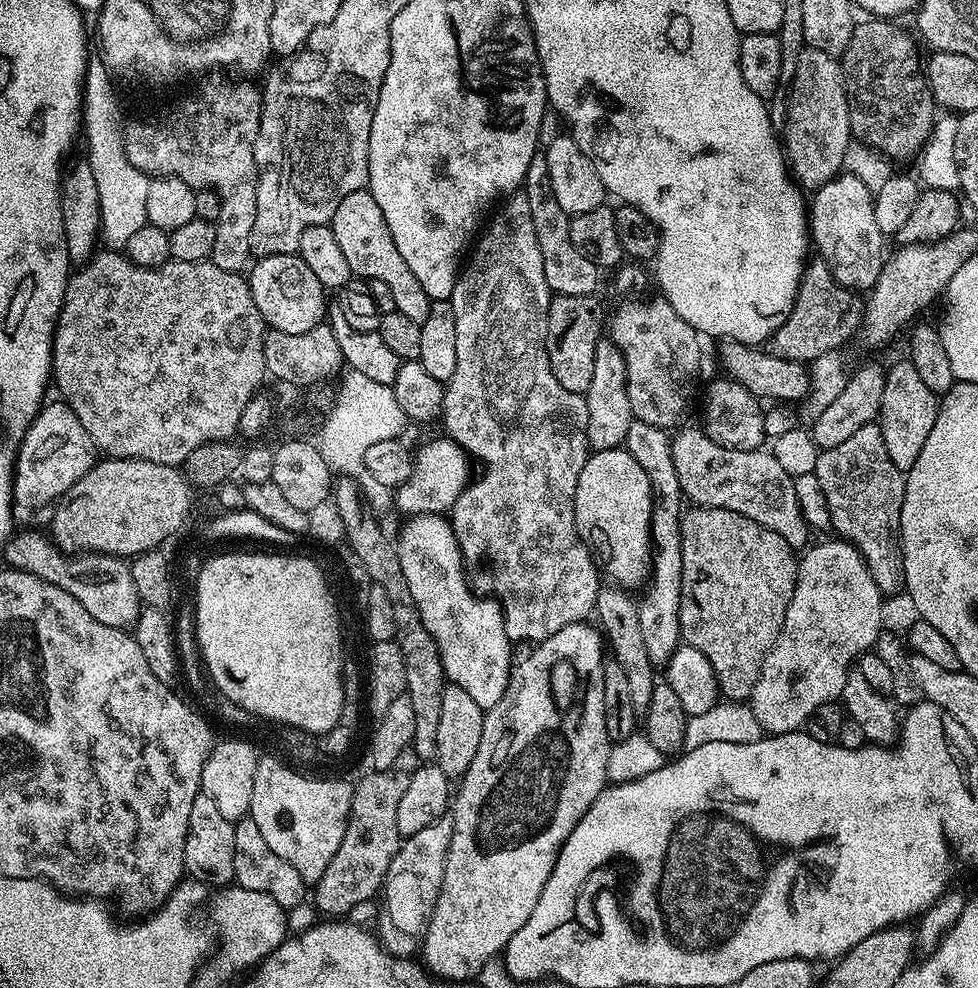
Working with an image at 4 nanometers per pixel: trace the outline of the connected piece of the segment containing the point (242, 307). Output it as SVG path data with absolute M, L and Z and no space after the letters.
M97 251L87 264L79 265L69 275L64 291L64 301L56 319L52 335L51 383L61 392L63 399L74 410L78 422L86 426L86 434L95 442L105 457L118 460L145 460L173 466L183 465L184 459L198 446L206 442L232 440L237 435L242 409L252 396L261 391L260 383L266 380L264 370L264 334L266 325L258 306L254 306L252 291L247 279L239 272L218 270L211 259L182 261L171 259L161 268L143 268L129 260L127 255L116 252Z

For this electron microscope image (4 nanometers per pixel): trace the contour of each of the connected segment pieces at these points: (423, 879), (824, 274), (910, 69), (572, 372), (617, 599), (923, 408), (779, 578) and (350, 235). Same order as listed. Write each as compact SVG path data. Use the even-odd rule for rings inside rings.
M445 814L426 826L426 830L418 830L418 834L407 837L401 843L398 854L394 854L394 862L390 862L382 889L384 921L380 928L388 935L383 937L382 947L394 957L411 957L412 951L421 947L420 935L427 929L442 890L442 878L446 874L446 858L453 834L452 817Z
M812 258L807 261L804 279L796 295L796 305L778 330L768 337L766 351L774 358L786 358L790 362L807 365L822 354L841 351L844 343L855 332L861 331L864 322L865 301L851 288L842 287L834 278L832 268L823 258Z
M864 18L859 21L854 30L854 34L850 38L850 46L844 51L842 57L842 67L844 69L844 89L848 95L848 113L850 114L850 126L852 127L853 137L863 144L867 144L872 150L880 152L881 155L887 157L889 161L908 160L912 155L914 157L928 143L929 136L932 135L934 122L938 118L938 105L932 98L932 92L928 88L928 79L924 77L924 69L922 60L916 57L916 44L903 32L900 28L895 28L895 23L889 22L884 18Z
M553 295L548 307L548 357L554 378L566 390L587 393L590 378L594 374L594 350L606 328L604 308L599 295L557 296ZM602 331L603 332L600 332Z
M608 586L601 587L598 598L596 599L596 611L594 613L595 619L600 619L599 627L602 629L603 639L606 641L607 647L614 655L615 663L622 666L622 670L628 679L630 686L630 699L634 702L634 710L638 714L643 714L650 706L650 694L654 694L656 685L658 683L657 677L652 677L654 665L652 659L646 654L646 642L642 639L642 626L640 625L640 606L635 596L629 589L623 586L612 586L616 588L608 588Z
M903 359L892 369L887 369L878 423L882 430L882 442L886 442L886 454L890 454L890 462L894 462L900 472L907 474L914 462L918 462L918 454L922 454L922 446L926 446L930 430L934 430L938 396L930 390L930 386L926 386L926 382L922 382L911 359Z
M692 506L681 515L680 541L682 542L682 594L680 595L680 609L678 610L678 622L680 623L680 639L689 644L694 650L700 650L710 662L712 672L716 676L716 686L719 695L728 702L744 702L749 699L758 682L758 674L762 670L764 660L768 656L773 644L780 636L780 631L786 618L786 610L790 606L790 598L796 589L796 570L798 556L794 549L788 545L782 534L774 534L774 530L766 530L766 526L758 526L750 518L738 514L729 508L701 508Z
M361 190L346 194L346 198L338 202L338 210L334 210L330 227L334 230L334 238L342 249L342 255L346 262L350 262L353 277L363 278L368 282L382 282L382 286L386 286L394 297L396 311L406 314L406 318L411 318L413 322L424 324L434 301L426 294L426 290L422 290L418 278L414 278L414 270L406 266L406 258L398 254L390 226L386 226L386 218L382 218L382 210L378 202L374 202L372 193Z

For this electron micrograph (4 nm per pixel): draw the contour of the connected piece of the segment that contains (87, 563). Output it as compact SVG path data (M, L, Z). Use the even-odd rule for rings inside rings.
M20 532L9 539L2 550L4 564L17 568L19 572L32 572L38 578L58 586L70 594L98 622L108 624L112 628L131 629L140 617L142 601L134 586L132 570L127 559L118 556L107 556L101 552L82 552L73 554L47 535L40 532Z

